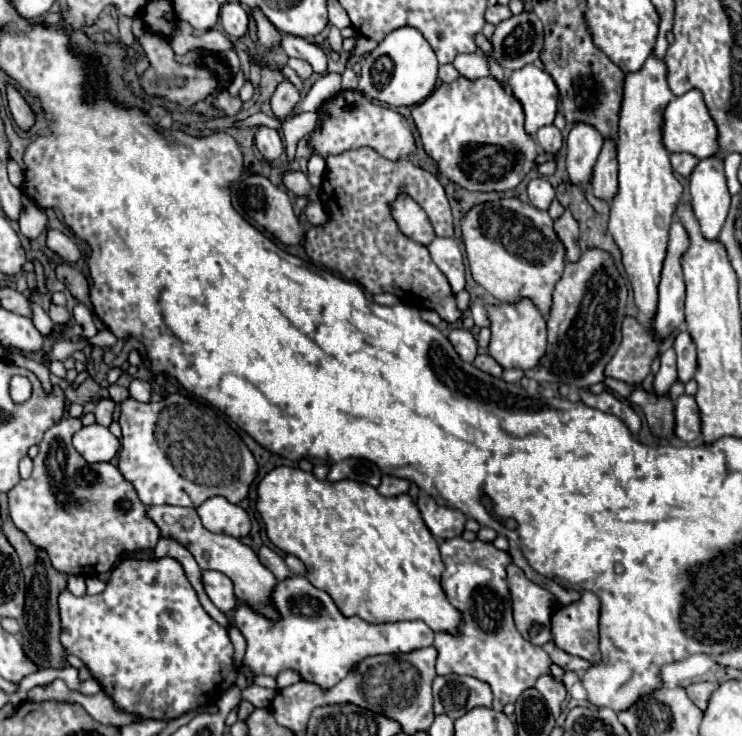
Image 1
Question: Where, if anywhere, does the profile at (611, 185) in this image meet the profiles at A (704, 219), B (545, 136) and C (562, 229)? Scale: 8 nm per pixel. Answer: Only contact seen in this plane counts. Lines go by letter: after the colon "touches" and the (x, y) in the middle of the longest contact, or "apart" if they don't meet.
A: apart
B: apart
C: apart

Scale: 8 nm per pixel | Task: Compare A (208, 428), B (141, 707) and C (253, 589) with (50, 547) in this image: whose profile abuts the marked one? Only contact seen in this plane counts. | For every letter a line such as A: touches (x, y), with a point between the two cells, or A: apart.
A: touches (131, 485)
B: touches (118, 562)
C: touches (153, 522)

